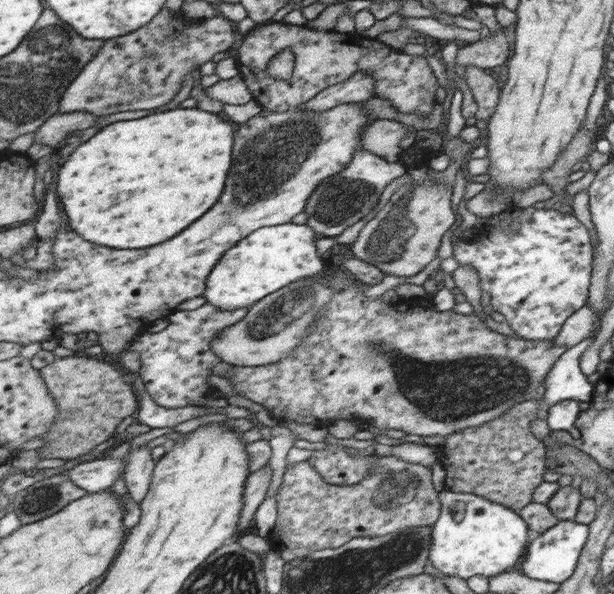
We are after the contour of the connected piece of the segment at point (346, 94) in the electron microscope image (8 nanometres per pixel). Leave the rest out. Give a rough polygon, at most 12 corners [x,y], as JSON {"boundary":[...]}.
{"boundary":[[354,72],[298,107],[326,112],[373,96],[375,80]]}

